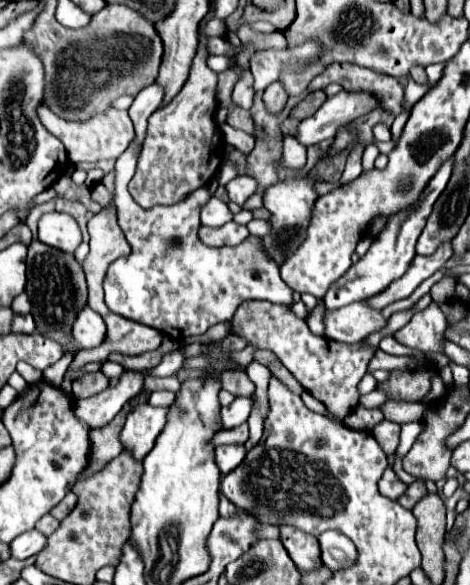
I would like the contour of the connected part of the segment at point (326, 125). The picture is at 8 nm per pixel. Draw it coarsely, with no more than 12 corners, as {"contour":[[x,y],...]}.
{"contour":[[340,91],[296,127],[304,147],[378,107],[368,93]]}

